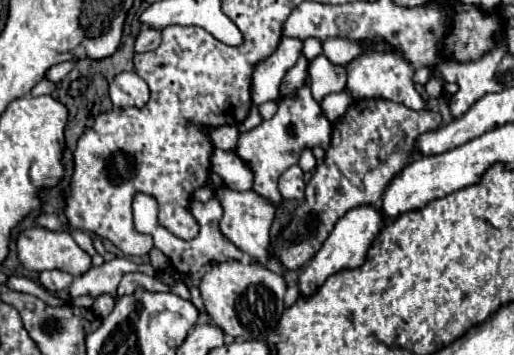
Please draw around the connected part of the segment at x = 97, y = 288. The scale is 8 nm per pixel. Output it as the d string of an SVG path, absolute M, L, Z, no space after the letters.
M117 257L111 261L105 261L101 267L91 267L85 275L75 277L75 281L69 287L71 297L99 297L101 293L111 295L117 299L117 287L121 283L121 277L133 271L141 271L145 275L157 275L157 269L151 263L143 263L137 267L129 257Z

